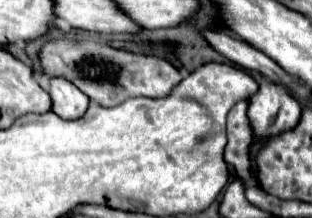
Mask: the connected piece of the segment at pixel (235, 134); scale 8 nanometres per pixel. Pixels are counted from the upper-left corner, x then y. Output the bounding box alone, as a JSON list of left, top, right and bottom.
[224,101,257,189]

